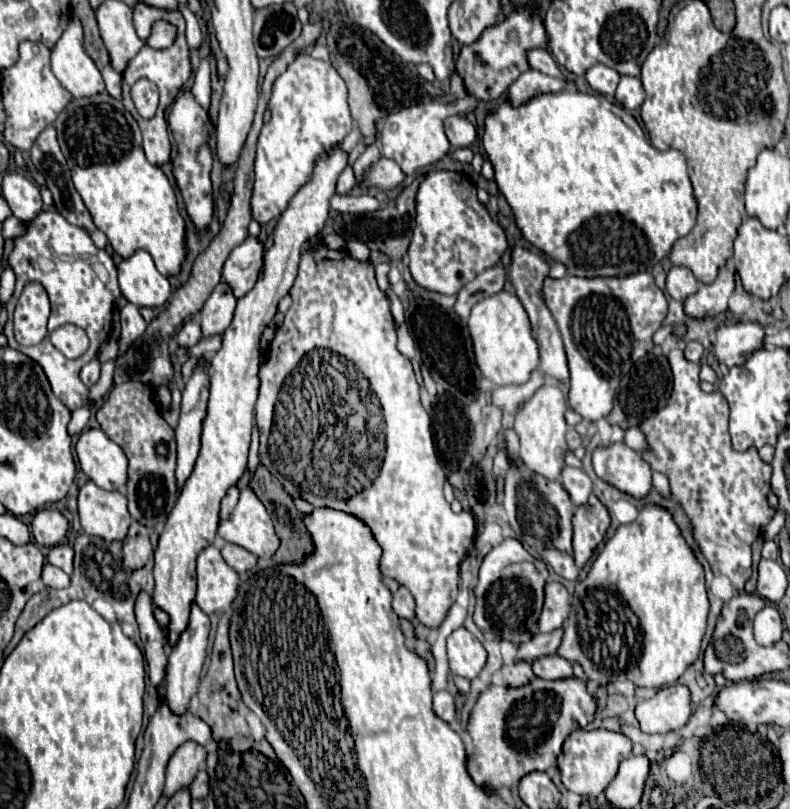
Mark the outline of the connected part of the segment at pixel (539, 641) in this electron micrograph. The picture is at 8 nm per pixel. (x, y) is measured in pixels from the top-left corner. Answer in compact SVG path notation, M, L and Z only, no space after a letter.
M563 630L559 632L551 632L551 634L535 634L531 642L527 644L521 644L517 648L517 656L515 660L523 660L523 662L533 662L541 656L551 656L557 652L559 644L561 644L561 634Z

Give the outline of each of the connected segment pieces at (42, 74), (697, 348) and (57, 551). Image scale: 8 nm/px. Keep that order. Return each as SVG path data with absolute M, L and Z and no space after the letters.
M23 42L19 46L19 52L21 52L21 56L19 56L17 64L3 70L3 74L1 74L1 80L3 80L1 96L3 96L3 104L5 104L5 112L7 112L3 136L9 144L27 152L31 148L31 144L35 142L35 138L39 136L39 132L47 124L53 124L55 118L59 116L59 112L69 104L71 94L61 86L61 82L51 72L49 50L43 44Z
M689 342L687 348L685 348L685 356L687 356L687 360L691 360L691 362L701 362L703 352L705 352L705 348L701 346L701 342Z
M59 544L59 546L53 546L51 552L49 552L49 562L57 568L61 568L63 572L67 574L73 574L73 548L67 546L67 544Z

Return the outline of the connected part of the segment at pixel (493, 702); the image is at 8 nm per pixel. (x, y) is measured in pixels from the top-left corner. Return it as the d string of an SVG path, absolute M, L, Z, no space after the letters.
M533 678L531 684L525 684L523 688L507 688L507 686L489 686L473 706L467 722L467 732L473 742L473 754L467 752L467 772L473 778L477 786L481 786L485 792L497 792L499 788L515 788L519 780L529 772L545 772L551 766L557 764L557 756L561 754L561 746L565 738L581 726L587 726L595 716L597 702L587 692L585 682L577 678L567 680L539 680Z

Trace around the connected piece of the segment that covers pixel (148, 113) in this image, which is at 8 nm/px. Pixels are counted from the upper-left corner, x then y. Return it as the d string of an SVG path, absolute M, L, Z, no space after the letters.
M140 79L131 88L131 96L137 112L143 118L153 118L159 106L158 89L149 80Z

